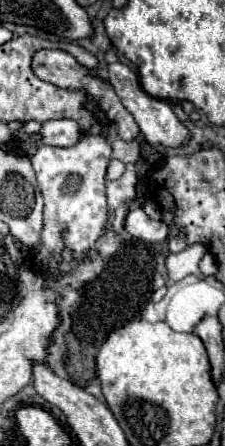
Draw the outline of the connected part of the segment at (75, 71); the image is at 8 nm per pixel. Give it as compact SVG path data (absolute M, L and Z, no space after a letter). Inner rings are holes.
M41 49L41 51L37 51L37 53L33 55L33 65L31 65L31 67L33 67L33 73L35 73L39 79L47 81L47 83L53 83L53 85L63 87L63 89L83 89L87 95L91 95L93 99L97 99L97 101L99 101L99 107L107 113L107 117L119 125L119 137L121 137L123 141L131 141L131 139L135 139L135 137L139 135L139 127L137 127L133 115L123 107L121 99L115 95L115 91L111 89L111 85L105 83L103 79L91 75L91 73L89 73L85 67L81 67L69 53L65 53L65 51L55 51L55 49Z

